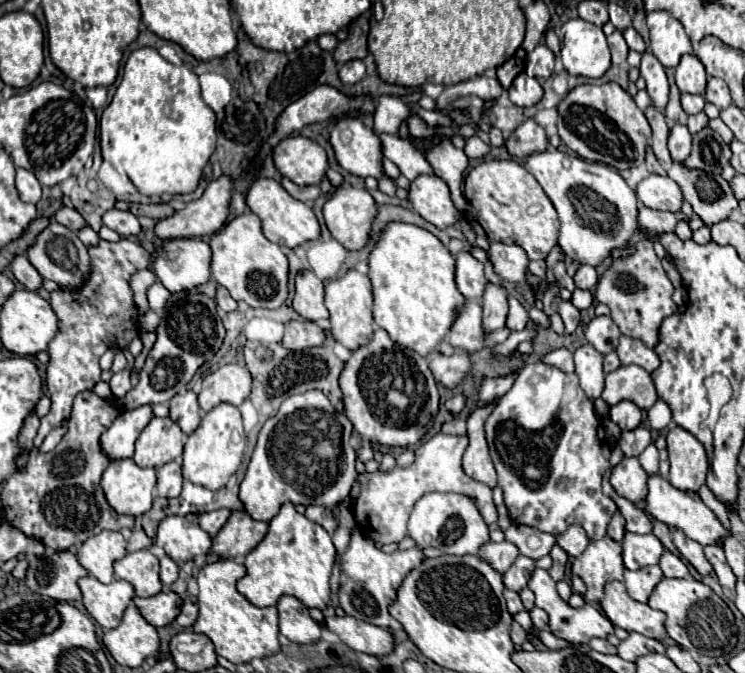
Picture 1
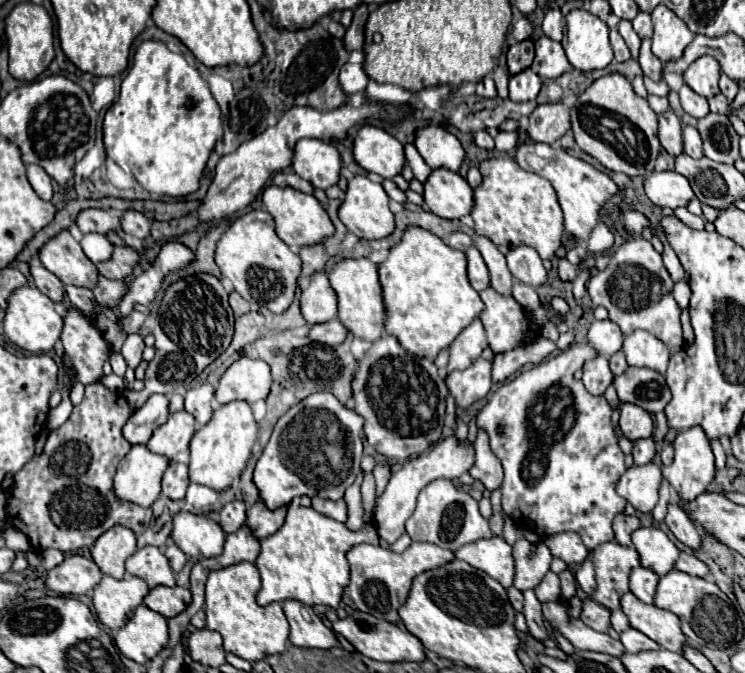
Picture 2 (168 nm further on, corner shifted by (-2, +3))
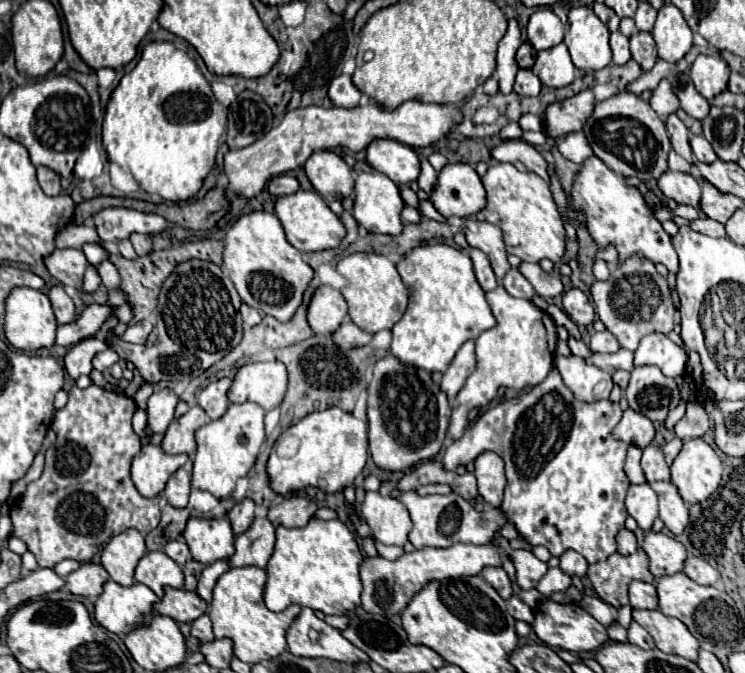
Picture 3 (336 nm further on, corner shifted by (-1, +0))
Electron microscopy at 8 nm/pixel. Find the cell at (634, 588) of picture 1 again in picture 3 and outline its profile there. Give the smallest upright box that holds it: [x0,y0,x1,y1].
[629,581,657,609]

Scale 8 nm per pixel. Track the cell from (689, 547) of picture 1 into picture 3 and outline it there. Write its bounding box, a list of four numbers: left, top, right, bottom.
[651,481,689,535]

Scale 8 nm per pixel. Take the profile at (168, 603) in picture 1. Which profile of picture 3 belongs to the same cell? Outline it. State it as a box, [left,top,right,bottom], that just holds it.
[153,587,207,623]

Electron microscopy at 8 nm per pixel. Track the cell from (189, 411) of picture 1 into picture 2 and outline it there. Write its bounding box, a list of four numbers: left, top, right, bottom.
[186,384,214,424]

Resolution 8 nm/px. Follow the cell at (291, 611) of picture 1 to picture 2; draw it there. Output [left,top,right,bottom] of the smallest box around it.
[282,600,340,648]

